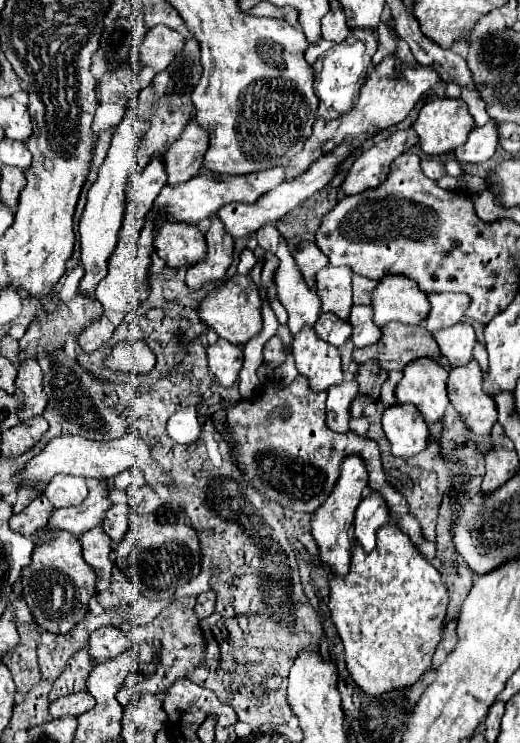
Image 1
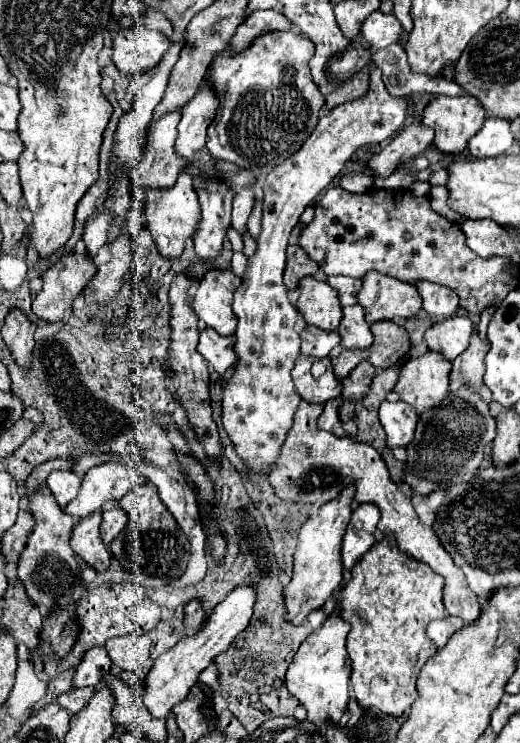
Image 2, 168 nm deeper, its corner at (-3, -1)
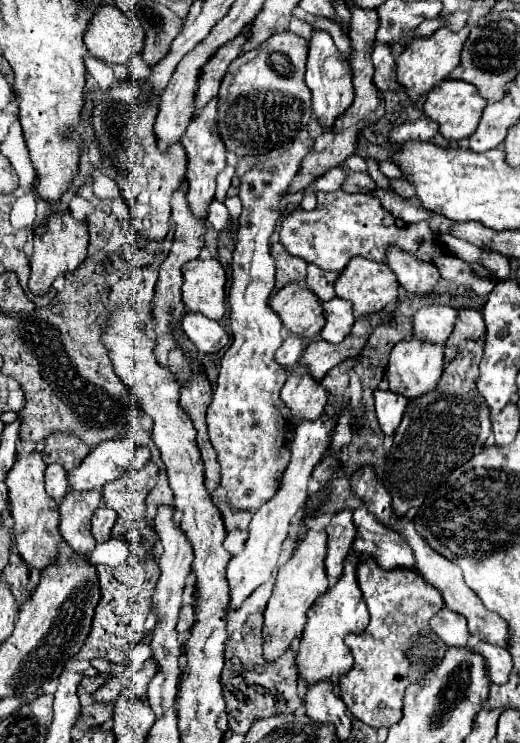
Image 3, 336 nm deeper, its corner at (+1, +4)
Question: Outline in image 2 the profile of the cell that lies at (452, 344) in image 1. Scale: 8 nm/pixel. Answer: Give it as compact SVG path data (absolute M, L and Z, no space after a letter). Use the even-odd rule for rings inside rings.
M454 315L450 319L432 323L432 327L428 327L424 333L424 341L428 343L428 349L438 351L452 361L468 347L470 335L472 321L466 315Z

